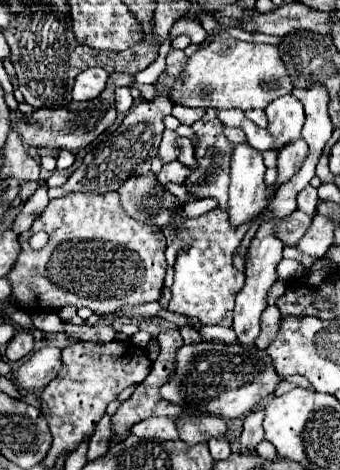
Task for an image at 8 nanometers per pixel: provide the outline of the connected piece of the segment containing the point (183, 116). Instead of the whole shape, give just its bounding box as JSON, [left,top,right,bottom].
[172,105,204,125]

